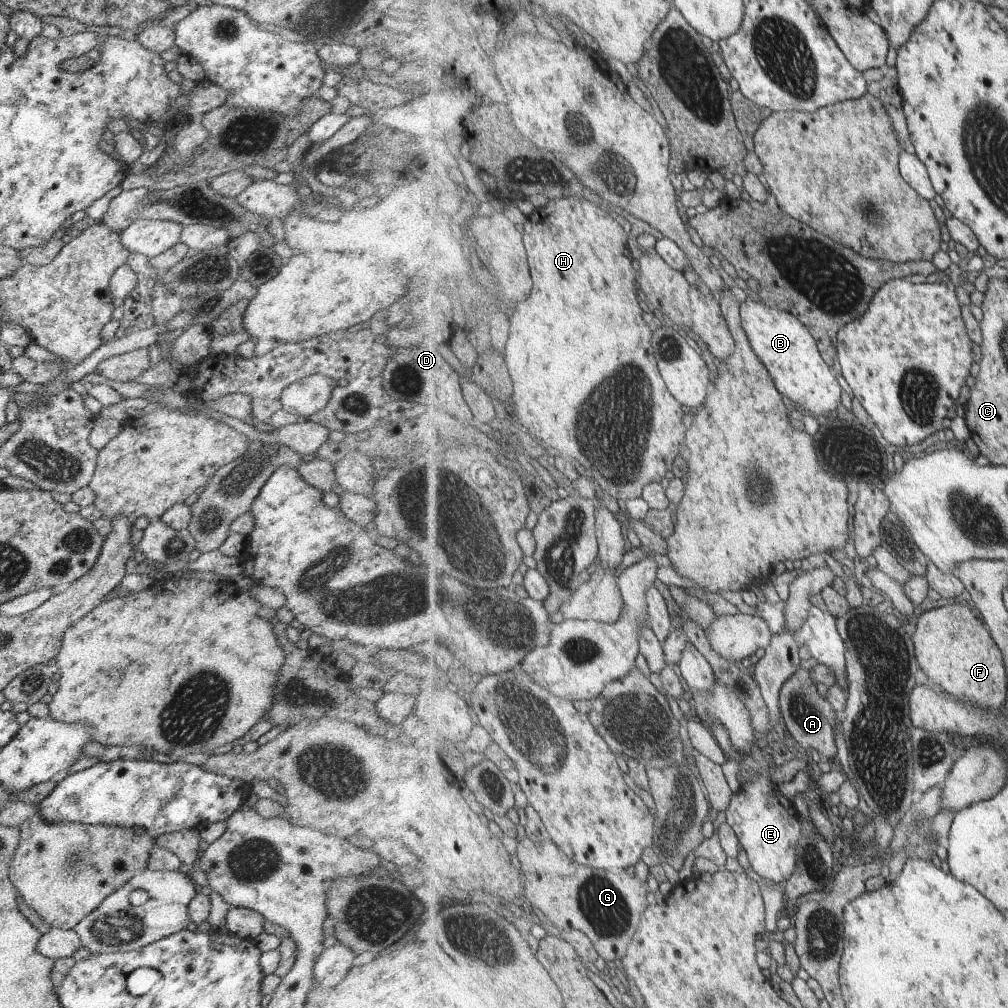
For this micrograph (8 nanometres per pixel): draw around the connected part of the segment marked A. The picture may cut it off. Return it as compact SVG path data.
M807 668L799 670L783 685L780 692L780 707L788 732L802 747L814 748L829 760L837 759L837 732L835 726L843 721L843 715L836 711L827 695L819 694L817 683Z

